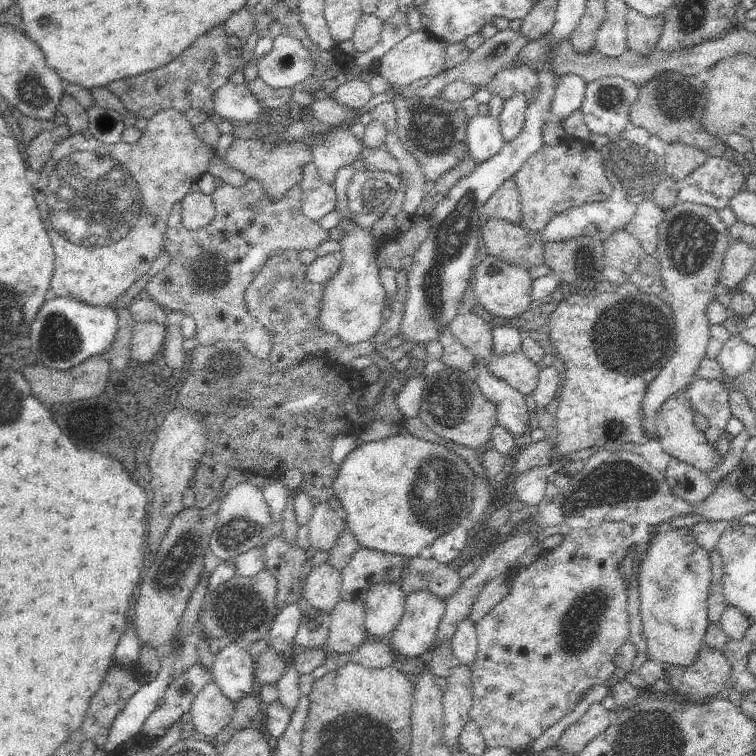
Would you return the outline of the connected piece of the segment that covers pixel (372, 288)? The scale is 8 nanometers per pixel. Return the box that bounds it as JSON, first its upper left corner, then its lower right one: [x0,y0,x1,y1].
[315,219,385,344]

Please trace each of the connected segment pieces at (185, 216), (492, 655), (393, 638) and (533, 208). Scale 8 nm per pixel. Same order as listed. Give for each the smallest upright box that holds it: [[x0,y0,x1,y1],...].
[[181,193,216,231],[469,522,635,752],[388,591,446,659],[513,142,614,232]]

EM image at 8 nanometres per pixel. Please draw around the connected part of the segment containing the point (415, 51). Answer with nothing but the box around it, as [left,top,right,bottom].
[379,28,447,89]

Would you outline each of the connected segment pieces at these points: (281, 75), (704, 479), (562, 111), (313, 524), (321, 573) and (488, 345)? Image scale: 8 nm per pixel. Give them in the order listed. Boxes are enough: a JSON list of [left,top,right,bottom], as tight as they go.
[[257,35,320,90],[664,457,719,504],[550,74,586,124],[305,503,347,553],[302,562,342,613],[446,309,493,361]]

